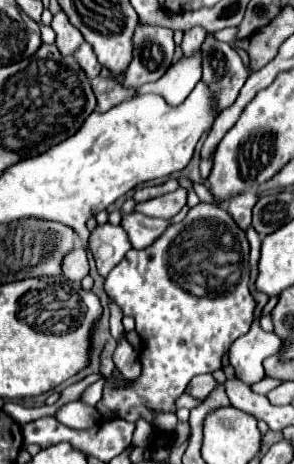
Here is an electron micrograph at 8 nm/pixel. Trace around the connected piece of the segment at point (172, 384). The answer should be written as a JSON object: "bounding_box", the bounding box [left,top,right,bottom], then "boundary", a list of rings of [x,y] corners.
{"bounding_box":[95,203,257,435],"boundary":[[[199,203],[189,209],[181,223],[171,225],[149,249],[131,249],[105,279],[105,291],[123,309],[123,315],[133,317],[137,323],[135,331],[143,341],[143,369],[135,381],[125,381],[125,385],[119,385],[115,379],[107,379],[103,399],[95,409],[101,415],[111,413],[131,423],[145,419],[157,435],[165,433],[153,425],[153,413],[175,413],[175,401],[183,395],[189,381],[195,375],[221,369],[223,353],[237,337],[245,335],[253,323],[257,301],[249,291],[249,241],[245,231],[223,207]]]}

